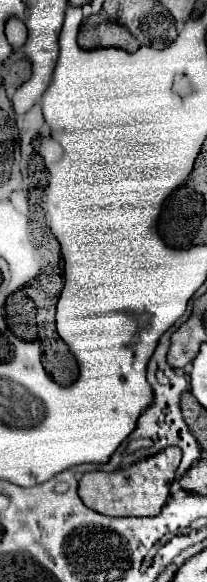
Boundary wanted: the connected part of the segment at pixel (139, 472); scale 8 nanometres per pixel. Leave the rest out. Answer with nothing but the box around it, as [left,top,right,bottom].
[78,446,182,516]

